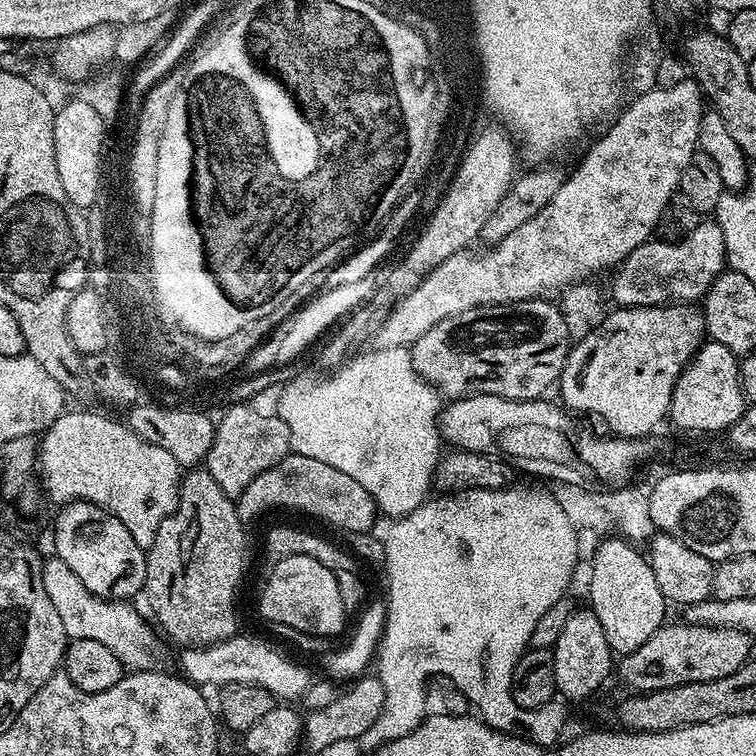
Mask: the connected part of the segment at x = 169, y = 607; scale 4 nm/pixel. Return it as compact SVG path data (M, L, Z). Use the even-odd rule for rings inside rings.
M196 466L183 473L180 482L180 501L176 509L158 526L154 542L146 550L146 578L144 592L148 604L160 623L159 631L169 636L179 646L204 648L237 635L236 591L244 580L244 563L248 560L248 540L244 537L245 521L238 518L233 497L228 496L214 482L203 467Z

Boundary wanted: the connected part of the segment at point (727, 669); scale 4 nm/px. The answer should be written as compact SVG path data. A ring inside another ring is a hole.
M683 622L665 623L638 650L623 653L618 660L618 676L624 684L632 687L636 694L647 694L681 688L683 684L694 682L710 682L718 678L726 678L726 674L734 674L744 664L749 663L752 652L753 637L741 628L715 628L701 624Z

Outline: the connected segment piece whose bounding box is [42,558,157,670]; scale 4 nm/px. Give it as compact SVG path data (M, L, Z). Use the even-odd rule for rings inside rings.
M55 558L44 560L44 585L54 602L54 610L58 610L58 618L62 618L62 626L66 630L69 641L93 640L102 642L128 670L148 670L153 667L152 658L156 654L156 636L153 625L140 617L140 612L132 602L109 602L90 594L86 586L82 586L78 574L66 566L66 562Z

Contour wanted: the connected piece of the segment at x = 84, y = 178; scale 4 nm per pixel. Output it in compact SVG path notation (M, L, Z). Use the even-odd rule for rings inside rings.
M72 100L59 105L54 118L54 162L58 162L58 178L66 198L81 210L90 209L101 199L99 159L102 157L101 123L104 121L95 103L88 100Z

